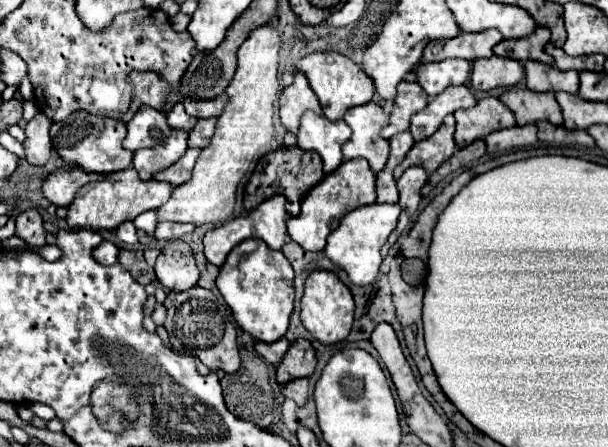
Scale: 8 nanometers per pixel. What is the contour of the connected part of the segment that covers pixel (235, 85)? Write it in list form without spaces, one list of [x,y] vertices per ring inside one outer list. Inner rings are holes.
[[[272,25],[254,29],[238,49],[238,69],[230,81],[226,95],[228,105],[218,117],[218,125],[210,145],[200,153],[192,179],[174,187],[172,197],[158,209],[158,221],[222,225],[234,211],[236,187],[250,163],[259,156],[274,135],[272,117],[278,98],[278,53],[282,39]]]

